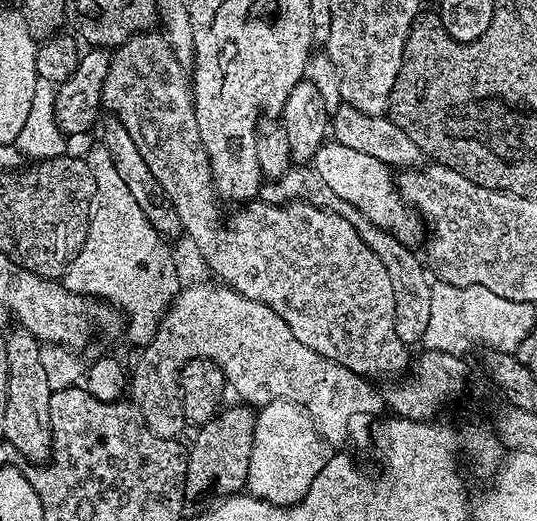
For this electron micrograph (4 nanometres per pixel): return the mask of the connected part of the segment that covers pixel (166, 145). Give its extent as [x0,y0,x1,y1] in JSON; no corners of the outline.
[103,30,409,378]

